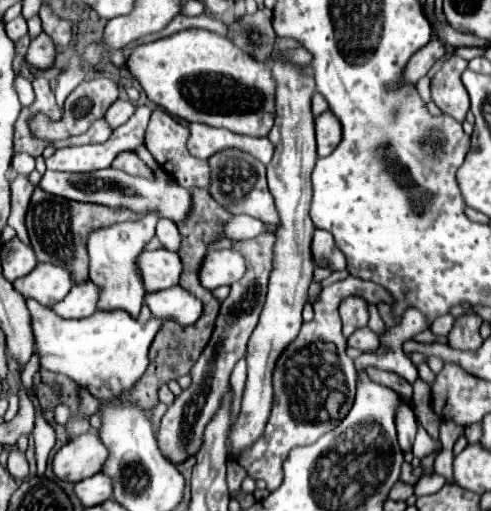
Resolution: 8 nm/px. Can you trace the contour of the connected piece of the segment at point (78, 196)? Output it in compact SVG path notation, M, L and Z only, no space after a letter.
M115 168L95 170L89 174L47 170L39 182L39 188L43 188L47 194L55 194L55 196L61 196L67 200L93 202L93 204L105 204L105 206L125 206L125 208L131 208L133 212L139 212L139 214L159 210L161 218L169 218L173 222L183 220L191 208L191 192L179 184L171 184L163 170L155 170L155 180L133 178L133 176L119 172Z

